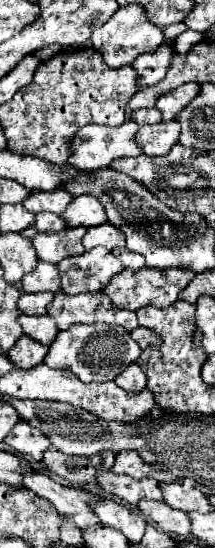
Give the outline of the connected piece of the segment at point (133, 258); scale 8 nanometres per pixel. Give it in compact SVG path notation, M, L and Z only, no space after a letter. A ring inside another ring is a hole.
M113 251L115 257L119 257L119 261L133 271L139 271L145 267L145 259L139 253L131 253L131 251Z

